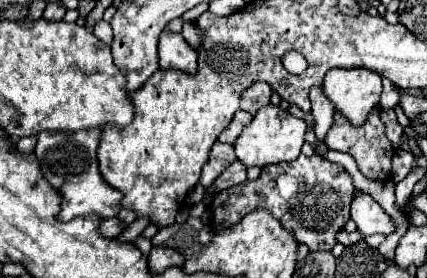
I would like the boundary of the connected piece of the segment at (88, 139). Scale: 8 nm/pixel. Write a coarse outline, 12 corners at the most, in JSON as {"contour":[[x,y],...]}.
{"contour":[[101,128],[41,132],[35,156],[61,222],[111,218],[123,194],[97,162]]}

